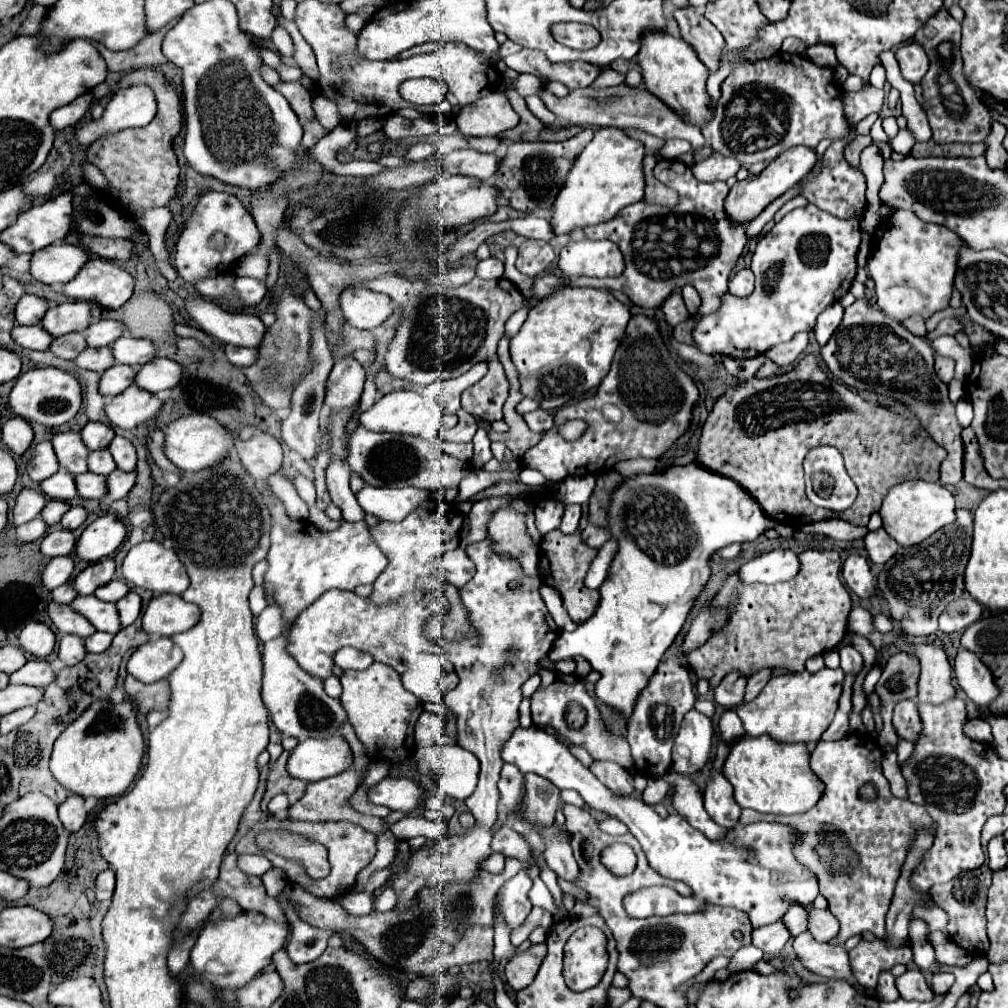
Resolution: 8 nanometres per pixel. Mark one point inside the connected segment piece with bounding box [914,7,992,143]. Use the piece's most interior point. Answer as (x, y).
(956, 114)

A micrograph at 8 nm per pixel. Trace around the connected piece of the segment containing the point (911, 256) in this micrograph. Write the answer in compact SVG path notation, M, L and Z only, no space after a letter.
M898 211L896 215L884 219L878 225L878 231L872 241L872 251L868 257L868 273L876 283L876 305L880 307L880 311L902 321L912 313L920 313L924 319L928 319L934 311L944 309L952 295L956 257L962 245L966 243L954 231L936 223L924 223L912 211Z

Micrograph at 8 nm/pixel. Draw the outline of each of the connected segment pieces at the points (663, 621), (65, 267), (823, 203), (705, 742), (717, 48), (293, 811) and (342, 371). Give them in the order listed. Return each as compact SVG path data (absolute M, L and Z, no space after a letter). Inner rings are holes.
M700 463L670 465L658 473L626 477L610 497L608 529L618 541L618 551L610 561L608 575L600 587L600 605L588 621L576 627L576 631L562 631L548 651L548 657L560 661L582 655L594 671L602 673L602 679L596 683L596 697L628 717L634 699L642 687L646 687L660 659L682 631L694 601L706 587L712 575L710 557L726 545L752 543L772 527L776 527L776 521L770 519L736 481L716 475Z
M52 243L42 251L34 251L30 273L40 283L62 285L78 275L88 257L88 251L84 251L80 245Z
M852 131L852 135L848 135L846 139L832 141L832 145L826 149L826 153L824 153L824 157L822 157L822 159L824 159L822 173L820 173L816 179L808 181L806 187L802 189L802 195L804 195L812 205L816 205L818 209L822 209L822 211L826 211L826 213L830 213L830 215L834 215L834 217L838 217L838 219L848 219L848 217L860 219L860 217L862 217L862 211L864 211L864 207L866 207L866 197L864 197L864 193L866 193L866 179L864 179L862 171L850 167L848 161L844 159L844 155L842 155L844 145L846 145L852 137L854 137L854 131Z
M696 709L688 711L682 719L676 743L672 749L672 769L680 775L692 775L700 771L710 757L712 723Z
M682 7L682 9L676 9L674 11L674 19L678 21L680 29L682 29L682 39L696 51L698 59L714 73L718 71L720 67L720 59L722 59L722 49L724 49L724 39L722 39L722 33L700 13L694 11L694 7Z
M344 771L342 775L334 775L330 779L322 779L322 783L310 783L306 787L304 797L298 799L294 805L290 805L288 819L290 821L312 821L312 823L316 823L316 821L340 821L340 819L346 819L346 821L354 821L354 823L366 827L368 831L372 831L376 835L384 833L388 829L388 823L384 819L358 813L358 811L354 811L348 805L348 797L358 789L362 777L364 777L362 771Z
M354 357L338 359L326 385L326 405L330 407L330 411L340 413L344 409L356 407L362 395L364 381L366 371Z

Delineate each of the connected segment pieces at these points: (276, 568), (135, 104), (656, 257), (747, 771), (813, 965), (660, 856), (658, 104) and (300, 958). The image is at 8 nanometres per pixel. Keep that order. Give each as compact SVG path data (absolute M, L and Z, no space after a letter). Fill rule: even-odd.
M270 495L268 507L274 525L270 533L272 545L266 557L268 571L264 579L274 585L276 603L284 609L284 615L290 625L302 609L310 607L326 591L354 591L358 585L372 585L386 569L388 559L374 543L364 521L344 523L338 531L322 533L310 521L290 521L288 515L282 511L282 503L278 503L274 495Z
M134 85L118 89L98 121L84 123L76 131L80 145L92 145L102 135L122 131L126 127L144 127L156 115L154 91L148 85Z
M660 159L654 177L680 195L680 205L664 209L644 205L642 201L624 207L606 223L586 227L586 237L614 241L626 261L626 269L618 277L598 279L598 287L618 289L642 309L658 309L666 297L684 285L692 285L702 297L702 315L716 313L722 307L722 295L728 293L730 273L746 245L744 225L734 225L724 213L726 183L700 183L694 179L692 167L676 159Z
M744 735L740 741L736 741L724 761L722 773L734 787L736 803L760 813L804 813L818 803L824 791L824 783L810 769L810 751L806 743L782 743L770 735Z
M800 933L794 939L794 951L798 953L798 959L804 967L814 971L822 977L832 979L852 979L852 967L850 957L844 947L818 943L810 933Z
M518 727L502 745L500 755L504 763L516 765L524 775L536 773L552 781L558 789L574 789L582 795L590 809L620 819L640 841L652 869L664 877L686 881L692 887L694 895L690 897L690 907L686 907L686 913L694 913L706 903L724 907L730 905L748 913L752 927L756 929L780 920L787 907L812 904L818 895L818 881L814 875L810 875L810 871L796 863L792 855L794 833L790 827L778 823L736 825L730 833L730 837L734 837L732 843L710 843L710 839L706 839L698 829L690 827L682 815L676 813L662 819L642 799L610 791L568 751L566 745L558 743L554 735L536 727Z
M616 85L616 87L608 87L608 89L576 89L570 91L568 97L564 99L556 99L552 93L548 93L546 89L540 91L542 101L546 103L546 107L556 113L556 117L564 123L574 123L574 125L600 125L600 127L634 127L646 133L652 133L660 139L686 139L690 141L692 149L702 147L704 135L700 133L698 127L688 125L684 121L678 119L678 115L674 115L674 111L670 111L660 99L654 99L654 95L648 95L648 91L644 89L630 89L626 85Z
M279 903L287 916L292 933L290 941L286 945L286 953L294 963L310 963L316 957L320 957L328 945L328 939L332 937L332 931L324 931L318 927L312 927L308 923L302 923L291 905Z

